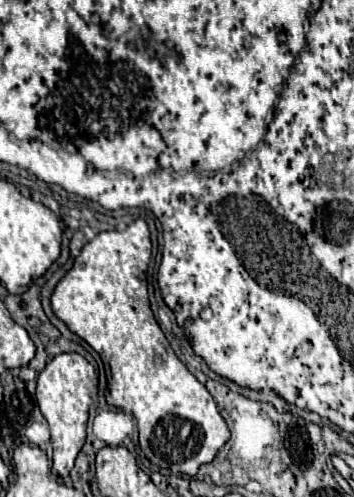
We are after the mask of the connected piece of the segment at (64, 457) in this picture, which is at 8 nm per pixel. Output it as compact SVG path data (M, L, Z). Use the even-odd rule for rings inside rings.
M59 354L45 366L45 370L38 375L36 381L35 399L51 428L51 471L59 474L61 478L69 478L73 462L85 444L91 394L97 386L96 369L81 354Z

